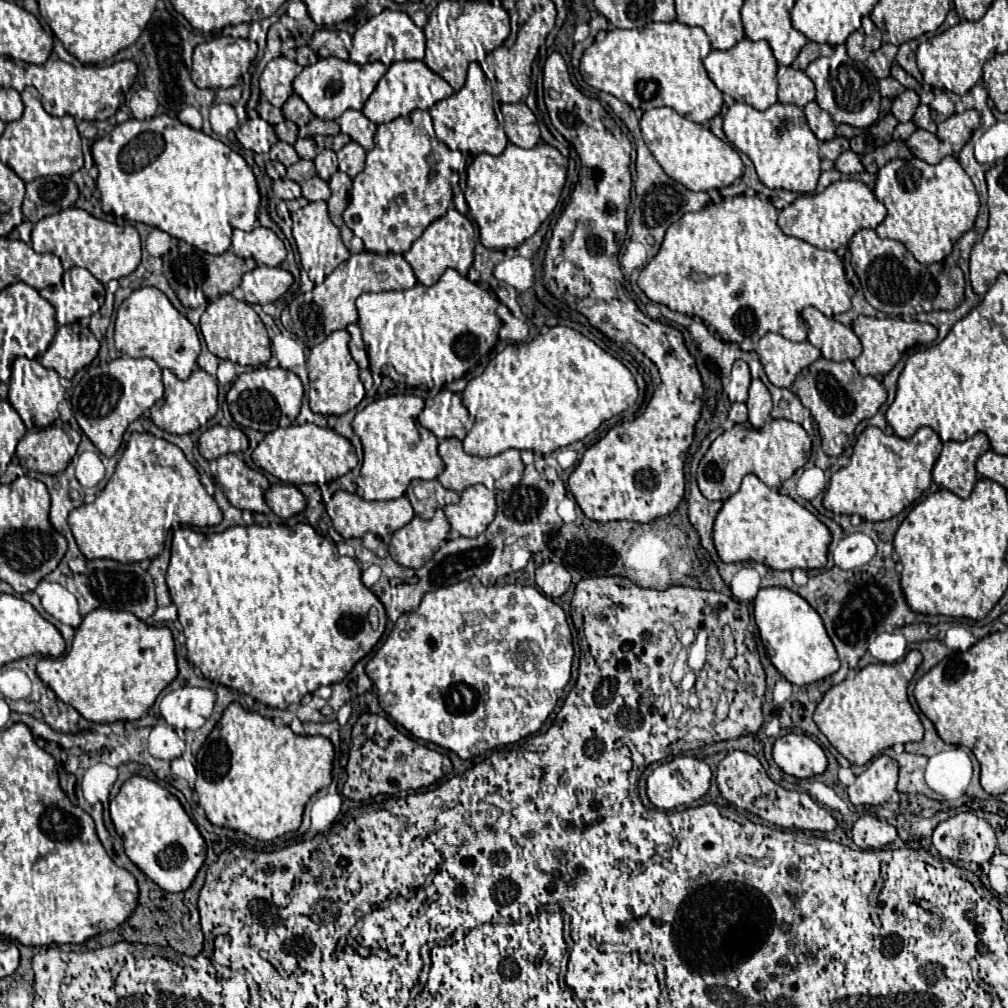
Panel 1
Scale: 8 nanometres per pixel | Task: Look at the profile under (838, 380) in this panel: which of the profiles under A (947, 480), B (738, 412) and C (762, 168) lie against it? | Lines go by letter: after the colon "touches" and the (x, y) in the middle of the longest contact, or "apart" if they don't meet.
A: apart
B: apart
C: apart

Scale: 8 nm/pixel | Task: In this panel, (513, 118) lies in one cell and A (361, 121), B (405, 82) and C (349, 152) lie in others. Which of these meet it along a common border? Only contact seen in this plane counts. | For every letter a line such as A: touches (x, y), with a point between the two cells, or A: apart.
A: apart
B: apart
C: apart

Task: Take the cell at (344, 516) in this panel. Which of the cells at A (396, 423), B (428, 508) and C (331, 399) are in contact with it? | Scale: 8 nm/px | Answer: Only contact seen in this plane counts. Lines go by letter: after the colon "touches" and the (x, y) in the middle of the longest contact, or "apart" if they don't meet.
A: touches (378, 500)
B: touches (410, 504)
C: apart

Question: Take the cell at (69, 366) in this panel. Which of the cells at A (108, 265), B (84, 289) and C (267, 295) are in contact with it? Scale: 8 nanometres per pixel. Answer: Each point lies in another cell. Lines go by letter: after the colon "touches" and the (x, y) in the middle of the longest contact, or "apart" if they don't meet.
A: apart
B: touches (68, 324)
C: apart

